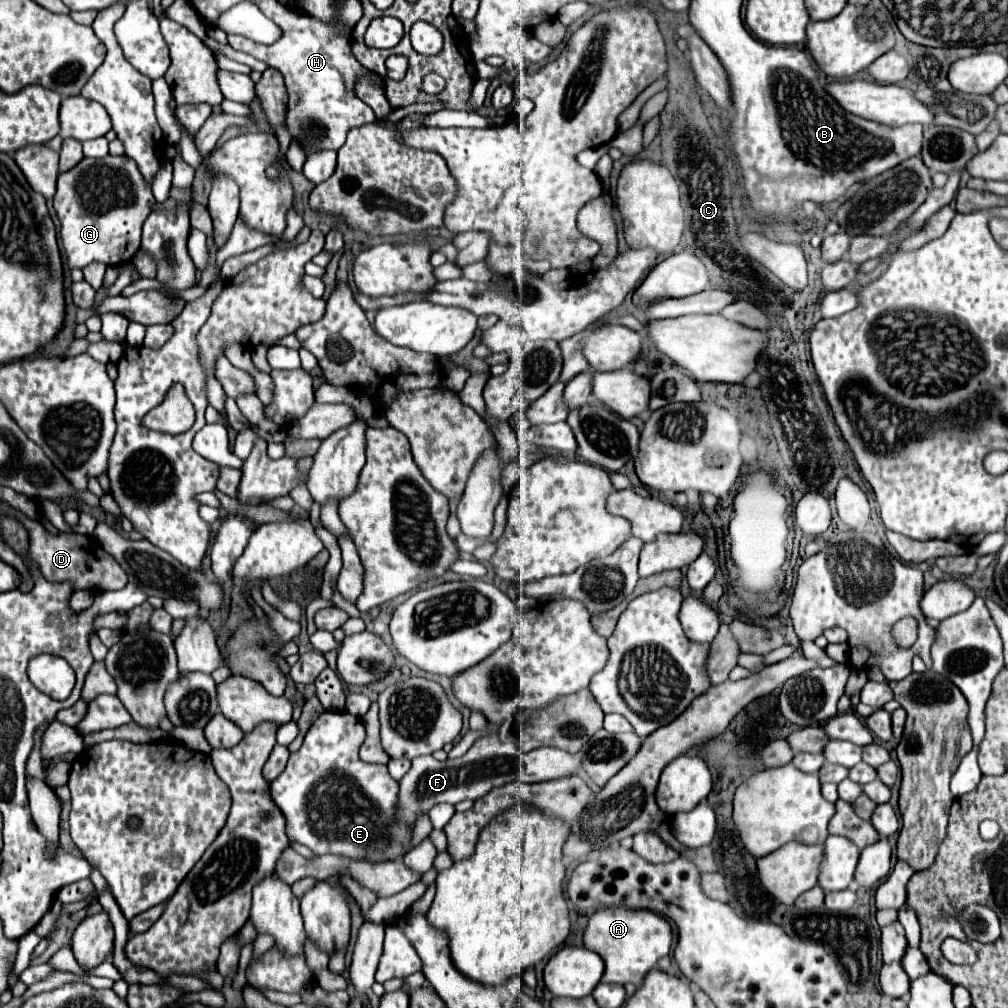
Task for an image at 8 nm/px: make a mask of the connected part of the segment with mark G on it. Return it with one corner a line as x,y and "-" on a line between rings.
105,156
101,160
83,158
75,168
59,174
53,208
61,222
61,240
69,268
85,268
91,262
103,262
107,266
129,262
139,250
141,226
149,216
153,202
155,198
151,194
151,188
143,184
143,176
139,176
137,164
133,160
127,160
127,156

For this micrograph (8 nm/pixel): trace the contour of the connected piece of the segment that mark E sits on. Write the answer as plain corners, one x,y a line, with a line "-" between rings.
323,712
313,726
309,728
309,732
305,734
303,746
299,748
299,752
291,754
287,768
283,770
283,774
279,778
275,778
271,782
271,798
275,800
275,804
283,810
285,818
287,818
287,834
291,840
305,844
307,848
311,848
315,854
343,854
343,856
351,856
353,860
373,860
373,862
387,862
387,860
395,860
399,856
395,856
395,852
399,852
399,840
403,840
403,832
399,832
399,828
395,828
395,792
399,792
397,782
389,776
387,766
379,766
379,764
365,764
359,758
359,748
363,744
363,734
365,734
365,726
361,724
361,718
351,716
349,712

